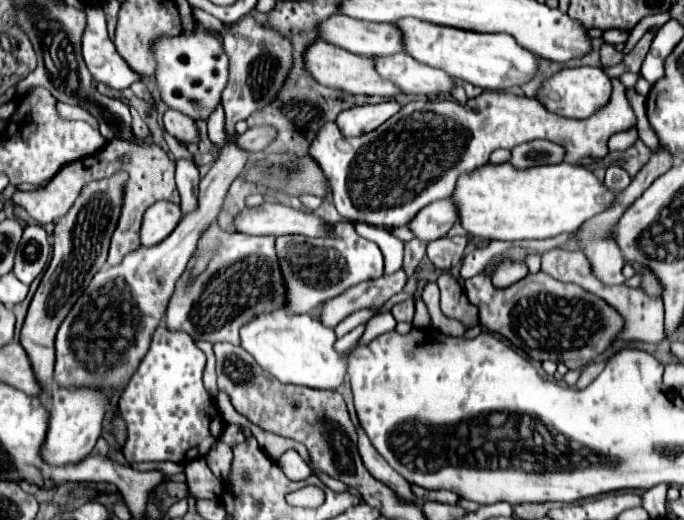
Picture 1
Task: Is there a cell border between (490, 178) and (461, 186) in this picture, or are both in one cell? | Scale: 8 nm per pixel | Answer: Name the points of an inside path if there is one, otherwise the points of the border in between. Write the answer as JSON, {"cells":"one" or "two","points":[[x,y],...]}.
{"cells":"one","points":[[475,185]]}

